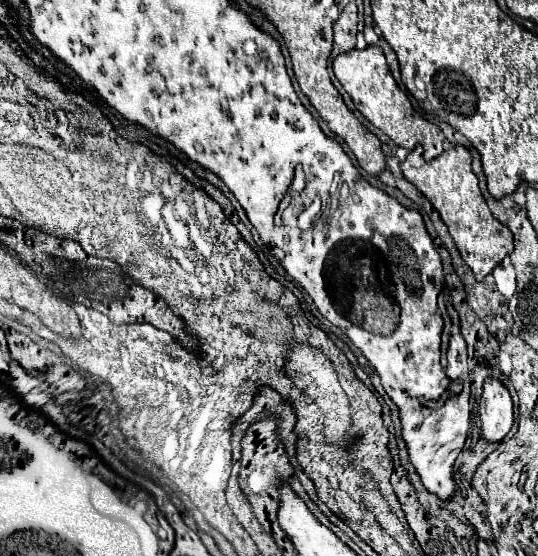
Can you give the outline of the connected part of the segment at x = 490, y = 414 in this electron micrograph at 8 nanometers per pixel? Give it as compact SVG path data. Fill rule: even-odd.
M487 378L479 400L481 434L489 442L501 442L513 426L513 400L497 378Z

